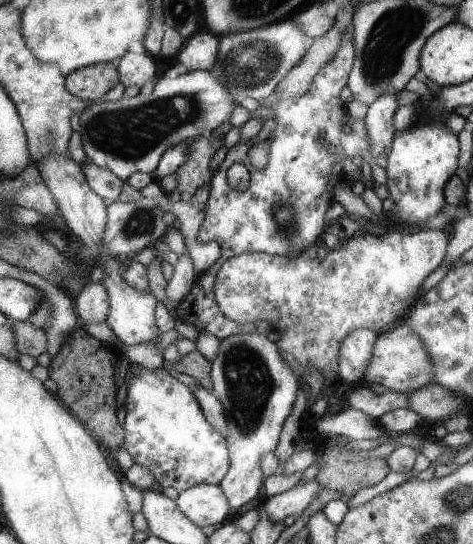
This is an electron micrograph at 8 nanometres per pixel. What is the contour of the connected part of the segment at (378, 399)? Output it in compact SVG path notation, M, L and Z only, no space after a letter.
M368 386L353 390L344 398L344 402L348 404L348 408L363 412L376 420L391 410L410 409L408 398L408 394L395 390L386 390L377 395Z

